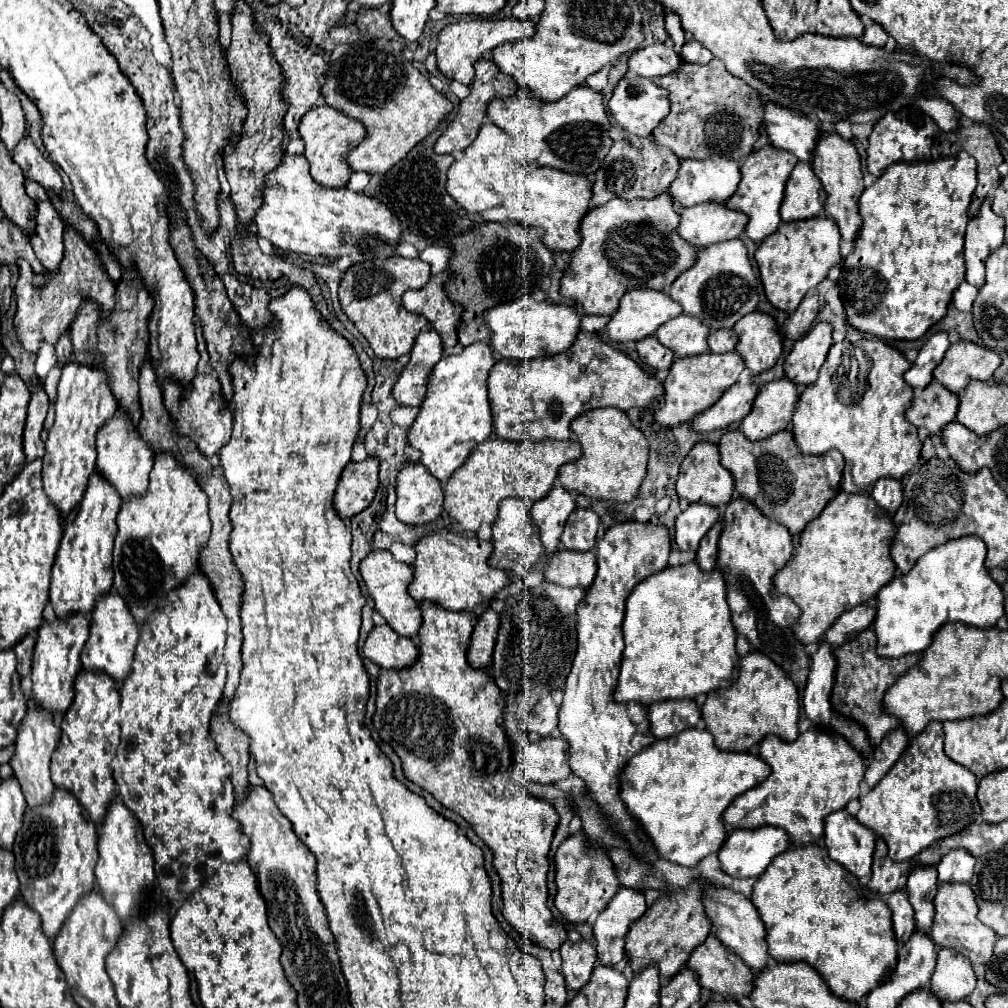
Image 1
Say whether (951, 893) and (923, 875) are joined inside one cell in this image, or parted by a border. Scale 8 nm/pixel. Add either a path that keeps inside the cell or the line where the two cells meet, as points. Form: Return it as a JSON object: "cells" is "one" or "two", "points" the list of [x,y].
{"cells":"two","points":[[929,933],[929,931],[932,929],[932,922],[934,921],[935,908],[933,901],[936,897],[939,883]]}

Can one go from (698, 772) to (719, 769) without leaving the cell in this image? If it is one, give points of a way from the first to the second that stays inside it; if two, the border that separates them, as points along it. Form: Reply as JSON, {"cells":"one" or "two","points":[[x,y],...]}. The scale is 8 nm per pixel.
{"cells":"one","points":[[709,770]]}

